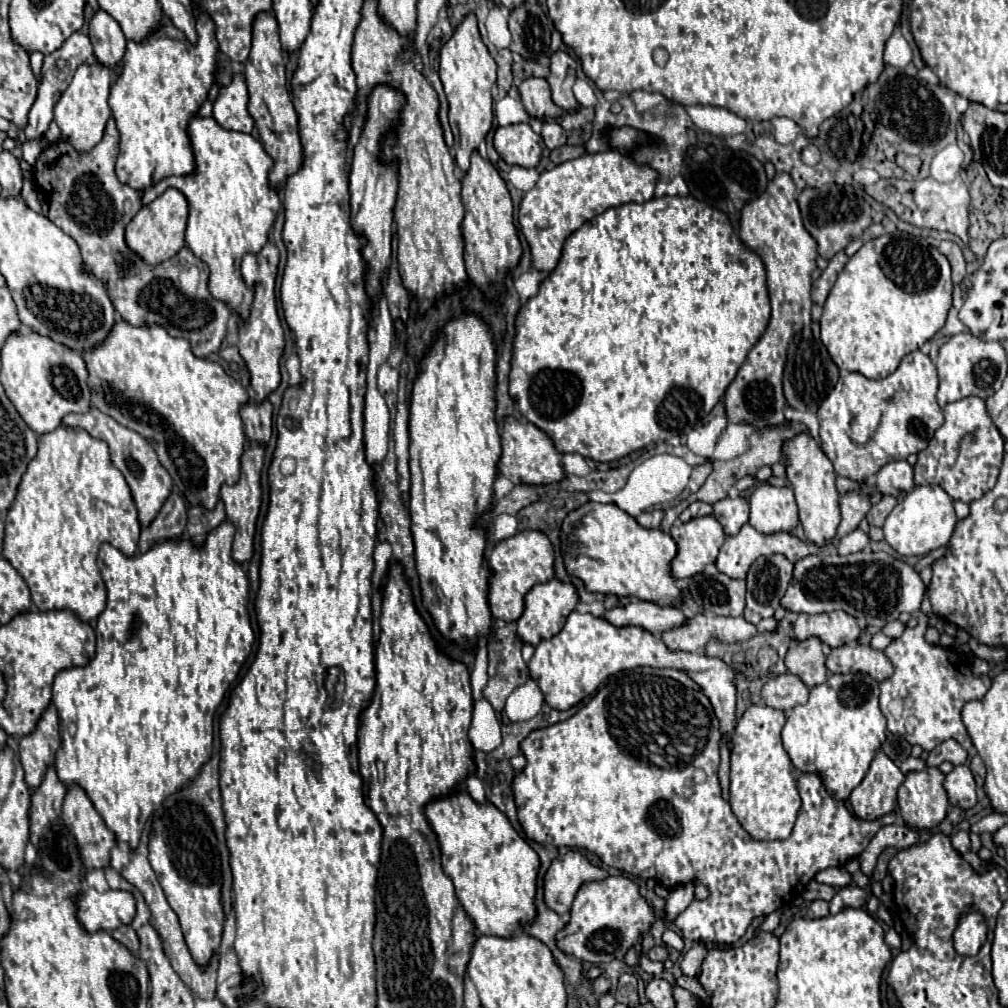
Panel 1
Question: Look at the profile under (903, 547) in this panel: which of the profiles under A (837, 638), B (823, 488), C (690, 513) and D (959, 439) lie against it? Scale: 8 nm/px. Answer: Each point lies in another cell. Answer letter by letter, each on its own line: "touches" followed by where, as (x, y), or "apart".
A: apart
B: apart
C: apart
D: touches (939, 487)

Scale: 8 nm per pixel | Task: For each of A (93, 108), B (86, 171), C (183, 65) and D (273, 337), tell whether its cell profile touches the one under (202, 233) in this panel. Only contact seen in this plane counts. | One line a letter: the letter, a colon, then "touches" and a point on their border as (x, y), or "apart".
A: apart
B: touches (207, 278)
C: touches (191, 153)
D: touches (246, 283)

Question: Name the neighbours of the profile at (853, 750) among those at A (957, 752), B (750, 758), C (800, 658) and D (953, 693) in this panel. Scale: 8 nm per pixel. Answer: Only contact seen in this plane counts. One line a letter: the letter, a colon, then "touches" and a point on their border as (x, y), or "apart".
A: apart
B: touches (783, 746)
C: touches (822, 683)
D: touches (880, 708)

